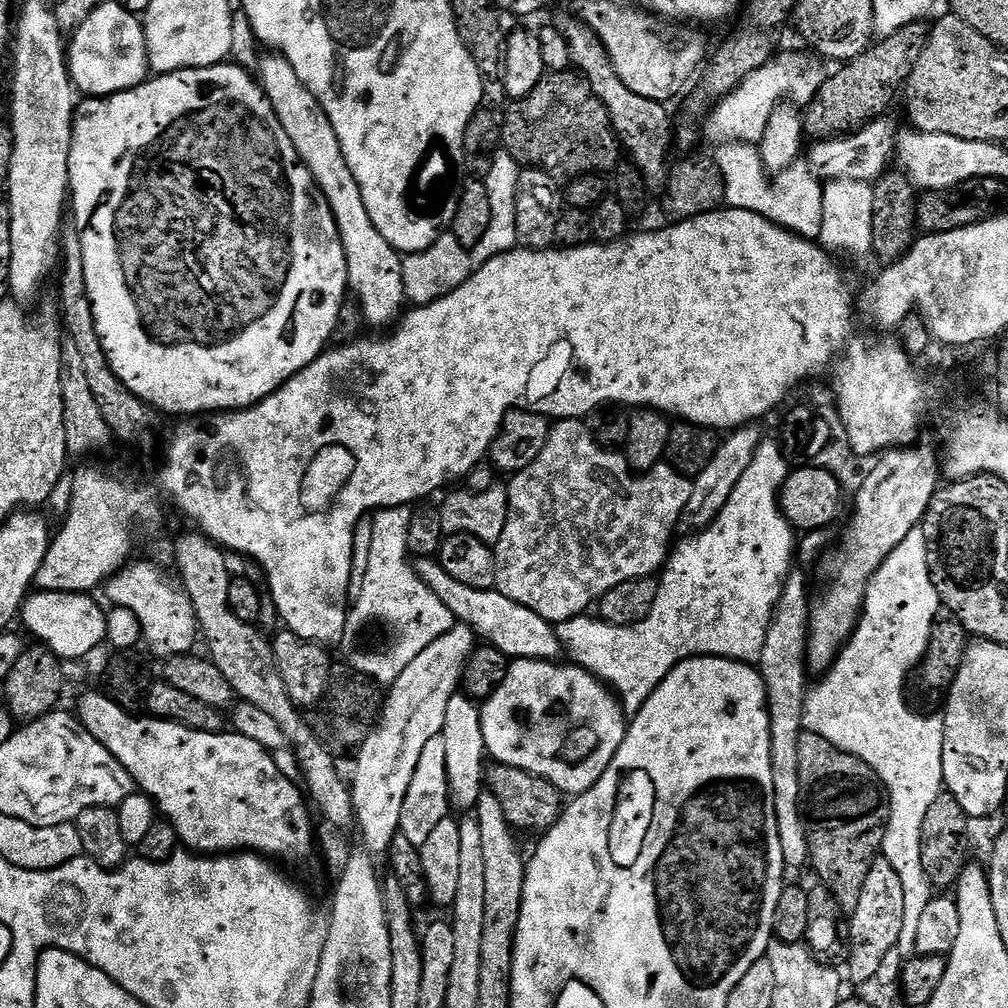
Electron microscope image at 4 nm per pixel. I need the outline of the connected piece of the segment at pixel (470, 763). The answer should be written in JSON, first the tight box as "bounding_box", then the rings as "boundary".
{"bounding_box":[443,694,486,809],"boundary":[[[457,694],[446,702],[446,726],[443,738],[446,742],[446,774],[448,794],[453,809],[475,809],[481,792],[486,788],[486,749],[482,734],[481,705],[467,694]]]}

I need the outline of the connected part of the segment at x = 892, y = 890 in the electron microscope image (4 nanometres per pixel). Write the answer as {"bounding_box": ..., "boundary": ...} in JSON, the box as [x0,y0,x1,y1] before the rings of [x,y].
{"bounding_box":[846,858,906,985],"boundary":[[[877,858],[870,866],[870,874],[866,874],[866,886],[862,886],[858,906],[850,914],[846,928],[846,965],[854,983],[871,985],[875,981],[886,954],[900,943],[902,914],[906,914],[906,898],[902,894],[898,870],[894,870],[888,860]]]}

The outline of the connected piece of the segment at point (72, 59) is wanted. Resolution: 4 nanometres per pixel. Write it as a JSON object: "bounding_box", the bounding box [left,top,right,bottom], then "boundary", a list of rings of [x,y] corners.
{"bounding_box":[68,2,150,98],"boundary":[[[105,2],[98,6],[84,19],[76,29],[76,33],[70,36],[68,49],[68,72],[72,75],[72,82],[76,86],[77,93],[88,98],[98,96],[113,96],[116,92],[125,92],[131,88],[137,88],[150,76],[150,55],[148,43],[141,17],[135,12],[128,12],[118,2]]]}

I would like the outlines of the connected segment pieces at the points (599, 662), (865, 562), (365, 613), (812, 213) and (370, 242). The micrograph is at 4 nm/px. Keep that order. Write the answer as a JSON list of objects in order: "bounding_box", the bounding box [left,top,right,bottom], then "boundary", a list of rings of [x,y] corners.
[{"bounding_box":[555,439,794,714],"boundary":[[[765,439],[760,443],[754,458],[750,462],[750,466],[746,466],[746,474],[742,474],[738,486],[734,486],[734,494],[730,494],[730,502],[726,502],[726,506],[722,506],[722,510],[716,515],[716,520],[712,525],[709,528],[703,529],[699,534],[692,534],[689,540],[684,540],[681,544],[679,541],[671,549],[668,563],[664,565],[658,576],[660,589],[658,590],[658,598],[654,598],[654,610],[650,610],[650,614],[642,622],[638,622],[634,626],[614,626],[613,624],[606,623],[605,620],[597,618],[595,615],[585,614],[583,616],[575,616],[569,620],[563,620],[561,624],[555,625],[561,649],[567,655],[569,652],[573,656],[569,657],[579,667],[585,668],[591,676],[597,676],[600,681],[608,685],[616,693],[620,701],[620,707],[624,709],[625,713],[635,714],[640,712],[644,703],[650,698],[650,694],[654,694],[654,690],[666,678],[666,674],[670,674],[670,670],[674,670],[674,666],[678,666],[684,660],[692,659],[693,656],[721,656],[727,660],[759,661],[762,654],[762,646],[766,646],[766,634],[776,609],[776,603],[782,594],[784,582],[787,580],[788,573],[794,564],[794,538],[792,542],[794,529],[789,524],[788,519],[784,517],[783,512],[780,511],[780,488],[786,482],[789,471],[788,459],[785,458],[783,448],[780,447],[775,439]]]},{"bounding_box":[808,446,942,674],"boundary":[[[905,446],[889,450],[879,457],[878,466],[871,471],[870,478],[863,483],[862,488],[854,495],[856,509],[852,512],[852,525],[848,533],[843,534],[844,553],[832,564],[832,581],[828,588],[820,592],[820,597],[813,599],[808,614],[808,666],[813,673],[823,674],[831,668],[836,655],[852,638],[856,623],[860,620],[860,613],[864,611],[864,595],[873,574],[886,562],[886,558],[910,534],[910,530],[921,527],[926,510],[938,490],[942,480],[942,468],[938,463],[938,452],[932,448],[921,446]]]},{"bounding_box":[348,506,458,686],"boundary":[[[405,506],[381,508],[372,516],[374,539],[370,542],[366,578],[362,581],[362,594],[358,594],[348,614],[348,632],[352,634],[362,631],[367,624],[389,624],[392,627],[396,641],[385,652],[356,652],[350,657],[352,667],[377,686],[390,686],[398,674],[402,674],[402,670],[430,646],[430,642],[438,642],[442,634],[458,623],[456,615],[444,605],[442,598],[422,582],[410,559],[408,539],[412,513],[413,509]]]},{"bounding_box":[714,144,824,241],"boundary":[[[726,144],[719,151],[720,153],[715,153],[714,159],[722,170],[727,207],[750,210],[774,221],[781,228],[796,233],[803,240],[819,241],[822,234],[824,184],[811,167],[788,168],[773,180],[764,168],[759,147],[751,144]]]},{"bounding_box":[259,55,406,329],"boundary":[[[268,55],[272,56],[264,56],[259,61],[259,83],[268,96],[268,101],[274,106],[274,114],[278,114],[282,122],[282,130],[286,130],[290,142],[294,142],[298,150],[300,160],[312,171],[312,177],[326,202],[330,202],[330,210],[334,214],[348,263],[348,286],[360,300],[365,321],[376,327],[373,329],[387,329],[401,319],[406,308],[401,253],[390,246],[390,242],[386,242],[386,238],[378,234],[378,226],[370,222],[370,214],[366,214],[366,202],[362,202],[362,190],[358,190],[358,182],[354,182],[350,166],[346,166],[338,134],[334,134],[334,126],[326,110],[322,110],[318,98],[310,94],[302,78],[298,78],[296,67],[285,56]]]}]

